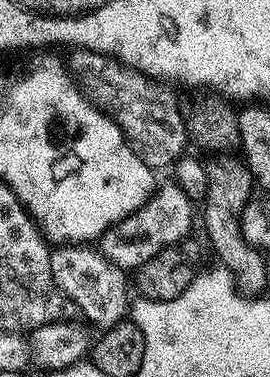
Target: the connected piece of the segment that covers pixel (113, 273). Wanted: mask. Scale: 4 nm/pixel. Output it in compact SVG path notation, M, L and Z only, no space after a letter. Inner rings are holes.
M89 244L58 245L51 253L51 276L55 276L55 284L66 299L81 309L86 323L94 322L100 328L108 328L126 321L131 310L131 297L125 287L126 271L107 261L100 249Z

